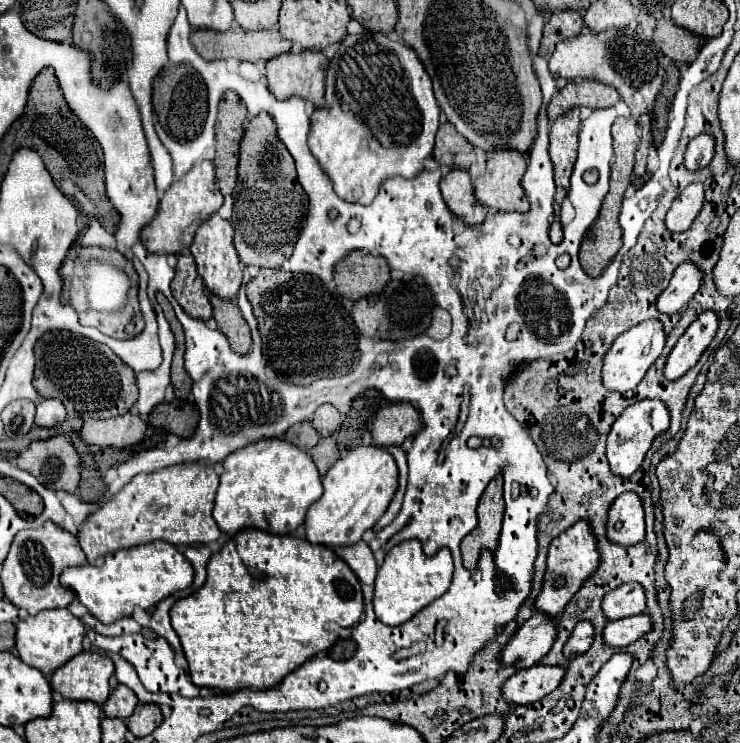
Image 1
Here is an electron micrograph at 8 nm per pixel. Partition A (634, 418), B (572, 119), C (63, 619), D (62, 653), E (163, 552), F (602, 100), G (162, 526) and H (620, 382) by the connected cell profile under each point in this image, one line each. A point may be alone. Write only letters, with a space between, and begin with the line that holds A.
A
B
C D
E
F
G
H

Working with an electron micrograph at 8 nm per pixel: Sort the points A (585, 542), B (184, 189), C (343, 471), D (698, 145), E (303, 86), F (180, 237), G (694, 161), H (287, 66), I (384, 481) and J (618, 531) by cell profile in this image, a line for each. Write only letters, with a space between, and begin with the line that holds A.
A
B F
C I
D G
E H
J

